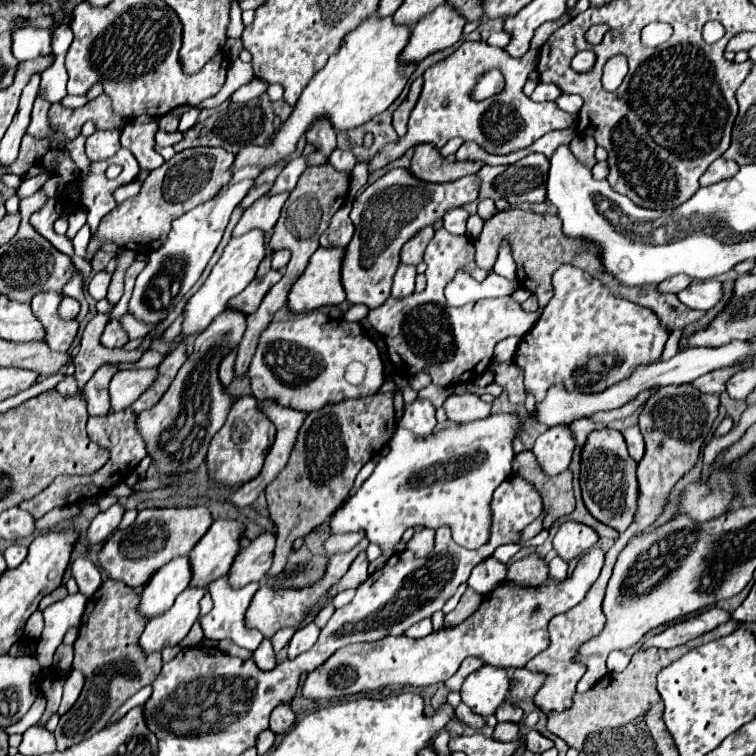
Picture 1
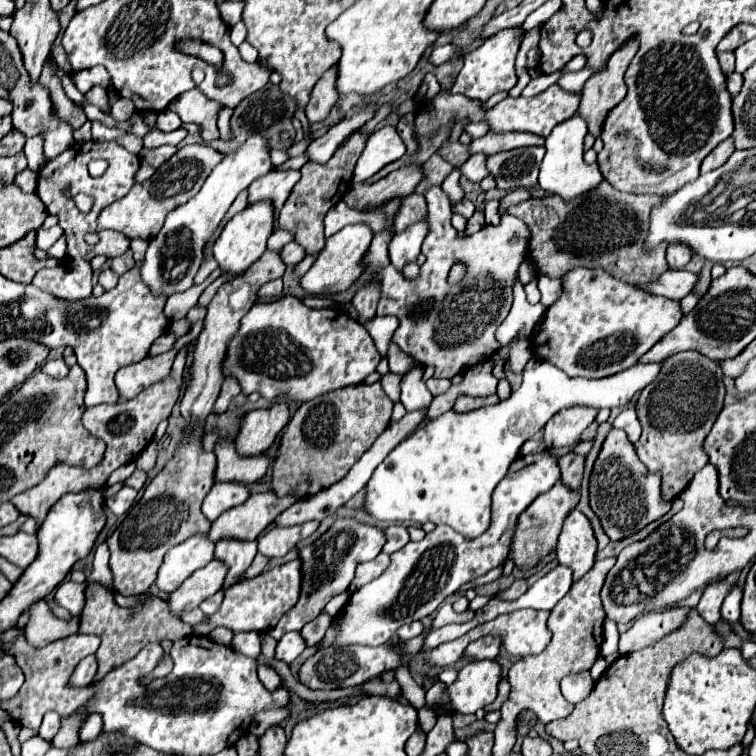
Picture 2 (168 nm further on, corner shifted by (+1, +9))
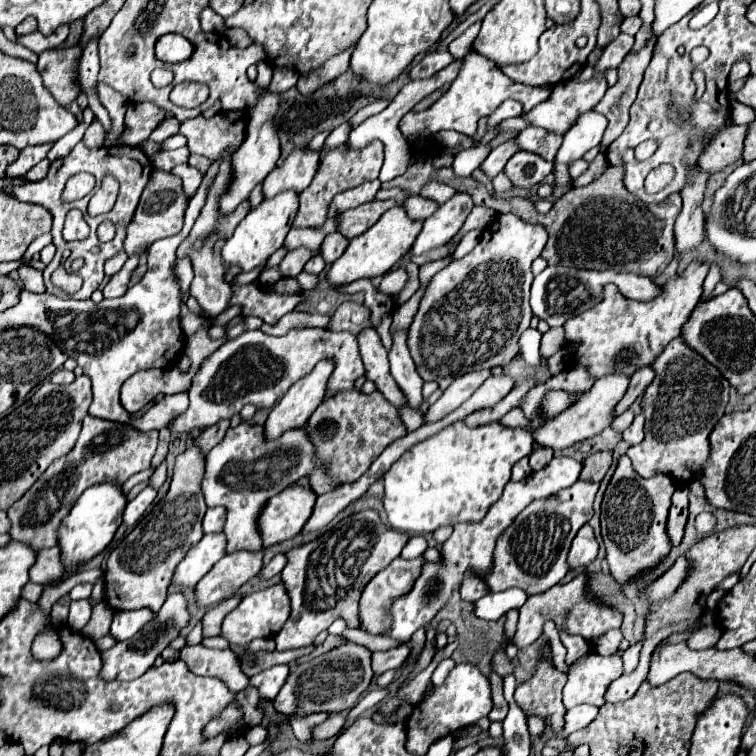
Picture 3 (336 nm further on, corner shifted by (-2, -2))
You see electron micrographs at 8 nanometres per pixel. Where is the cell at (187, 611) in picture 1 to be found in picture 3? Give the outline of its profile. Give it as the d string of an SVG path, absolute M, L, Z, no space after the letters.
M264 548L258 552L238 550L226 554L214 568L198 582L196 598L200 606L212 606L220 600L230 598L242 584L254 578L262 570Z

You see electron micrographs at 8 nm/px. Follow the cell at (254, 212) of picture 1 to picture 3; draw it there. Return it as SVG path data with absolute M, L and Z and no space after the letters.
M296 146L280 168L274 168L264 180L264 196L272 198L278 192L294 188L302 192L312 182L320 166L320 152L310 150L308 146Z

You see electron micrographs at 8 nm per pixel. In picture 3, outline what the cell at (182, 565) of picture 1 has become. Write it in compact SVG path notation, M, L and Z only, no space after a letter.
M224 532L218 534L204 534L204 538L190 548L186 558L178 564L174 572L174 584L178 586L196 586L206 572L226 554L226 536Z

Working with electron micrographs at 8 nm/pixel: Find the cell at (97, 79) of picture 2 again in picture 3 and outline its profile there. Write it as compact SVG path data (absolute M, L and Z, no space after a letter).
M89 107L84 109L83 122L79 122L78 126L74 130L58 140L48 152L47 158L53 162L54 160L66 157L72 148L82 140L86 129L92 123L93 119L94 114L92 110Z

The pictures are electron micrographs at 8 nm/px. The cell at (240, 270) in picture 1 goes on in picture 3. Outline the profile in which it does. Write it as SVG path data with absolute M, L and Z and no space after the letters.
M286 190L270 200L262 200L262 204L252 208L248 216L236 226L232 238L222 248L222 260L228 266L240 266L244 272L264 264L284 244L286 232L292 228L296 214L298 214L298 192L294 190Z

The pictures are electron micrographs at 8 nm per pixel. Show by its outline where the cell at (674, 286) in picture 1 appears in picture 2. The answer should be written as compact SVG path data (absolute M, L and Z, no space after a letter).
M673 245L667 249L667 263L671 271L683 269L691 261L691 251L685 245Z

